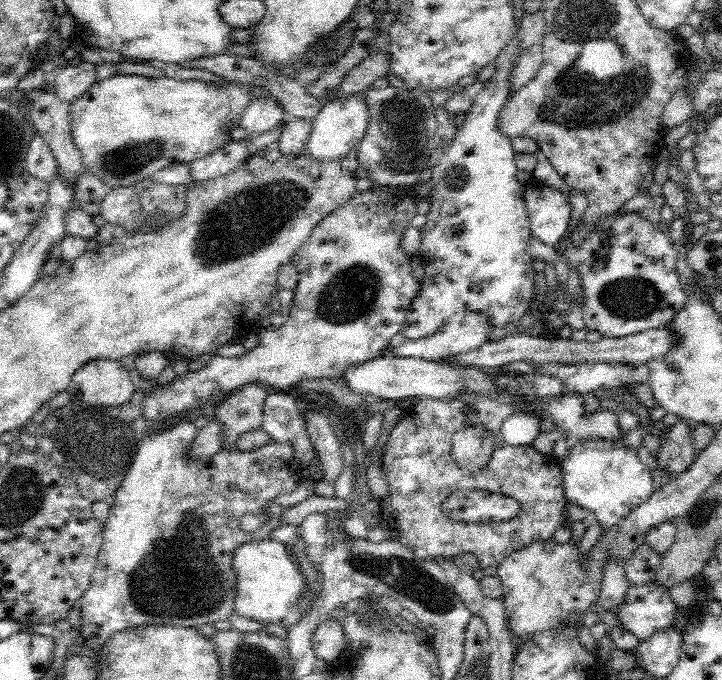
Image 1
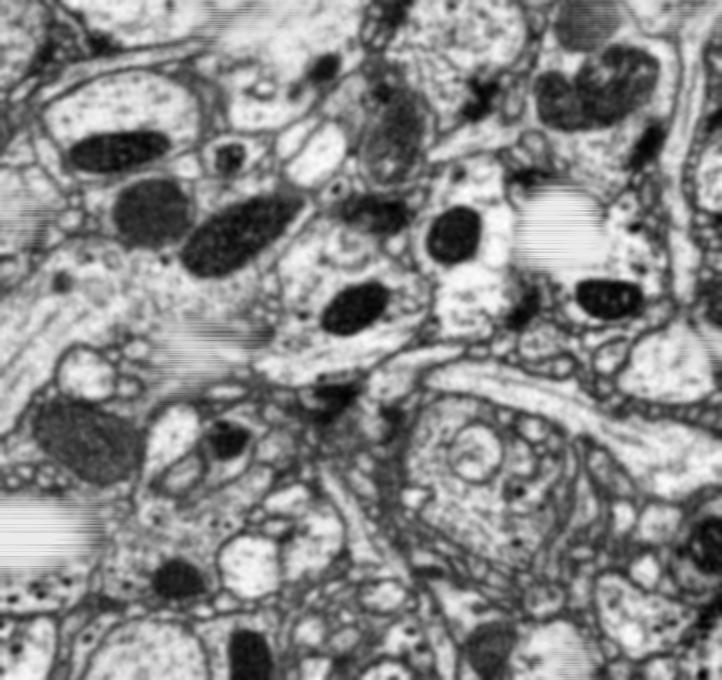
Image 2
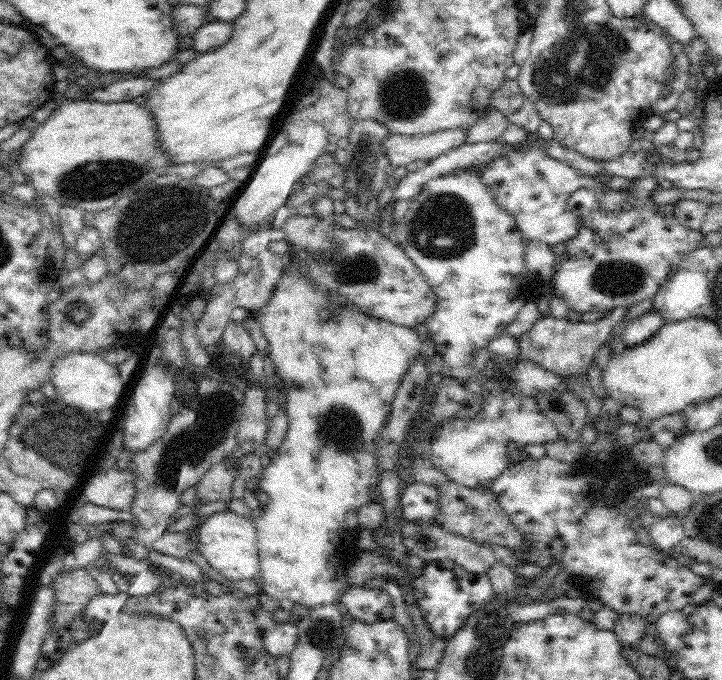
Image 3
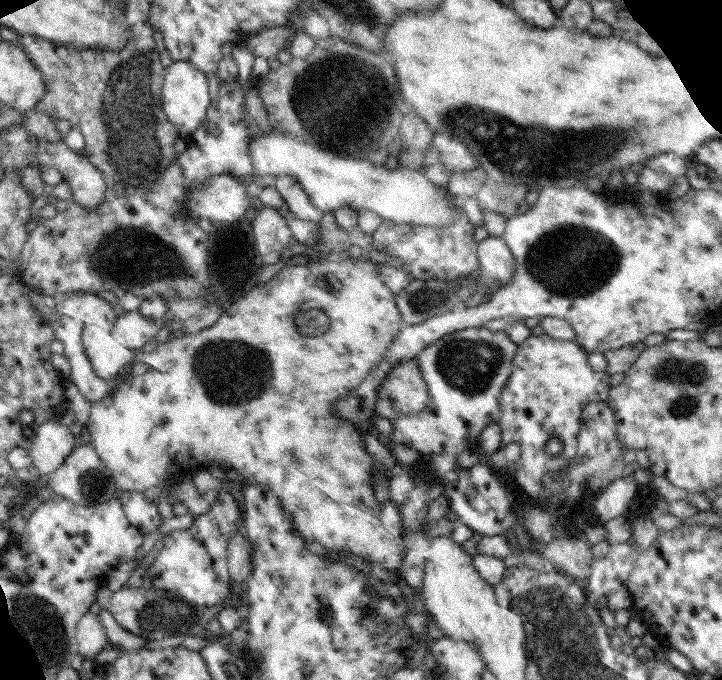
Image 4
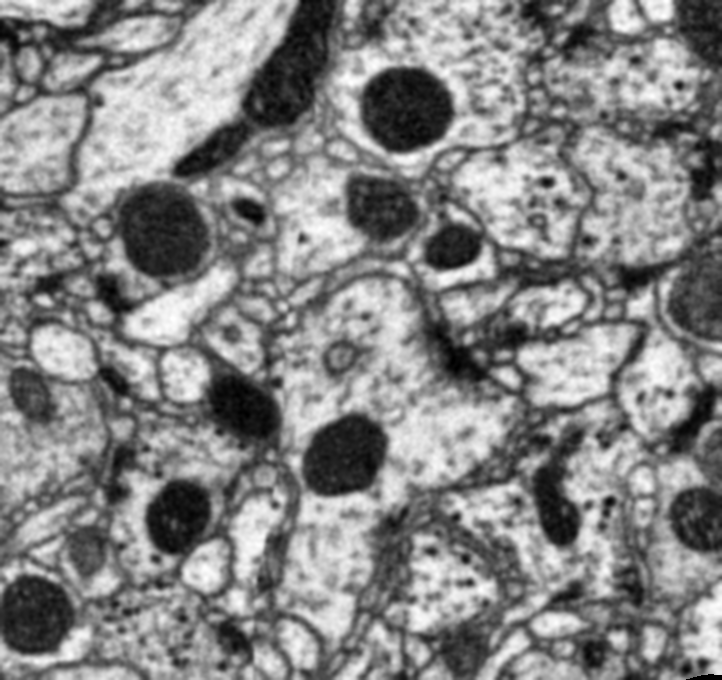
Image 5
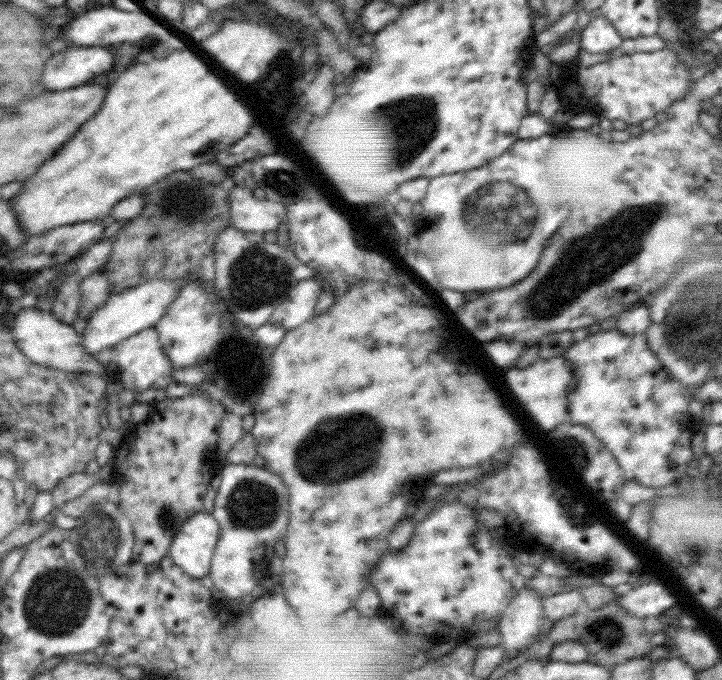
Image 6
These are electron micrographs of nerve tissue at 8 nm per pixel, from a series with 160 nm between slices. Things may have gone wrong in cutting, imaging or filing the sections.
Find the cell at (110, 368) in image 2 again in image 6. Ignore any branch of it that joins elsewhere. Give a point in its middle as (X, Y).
(42, 339)

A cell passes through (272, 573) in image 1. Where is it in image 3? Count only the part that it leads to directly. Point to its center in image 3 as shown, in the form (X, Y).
(228, 542)

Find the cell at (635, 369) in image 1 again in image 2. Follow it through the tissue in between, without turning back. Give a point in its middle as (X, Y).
(608, 361)

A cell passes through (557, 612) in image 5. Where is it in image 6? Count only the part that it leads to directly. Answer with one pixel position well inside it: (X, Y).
(653, 599)

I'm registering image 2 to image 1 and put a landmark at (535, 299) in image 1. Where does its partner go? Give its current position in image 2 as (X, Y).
(534, 296)

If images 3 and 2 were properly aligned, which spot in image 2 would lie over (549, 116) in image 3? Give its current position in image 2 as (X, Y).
(557, 131)

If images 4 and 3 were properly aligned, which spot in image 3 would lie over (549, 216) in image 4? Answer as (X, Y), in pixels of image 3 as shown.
(352, 87)

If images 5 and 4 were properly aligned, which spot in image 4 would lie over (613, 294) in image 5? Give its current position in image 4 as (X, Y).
(497, 535)

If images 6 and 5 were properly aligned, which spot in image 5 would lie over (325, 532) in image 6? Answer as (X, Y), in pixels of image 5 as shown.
(334, 537)

